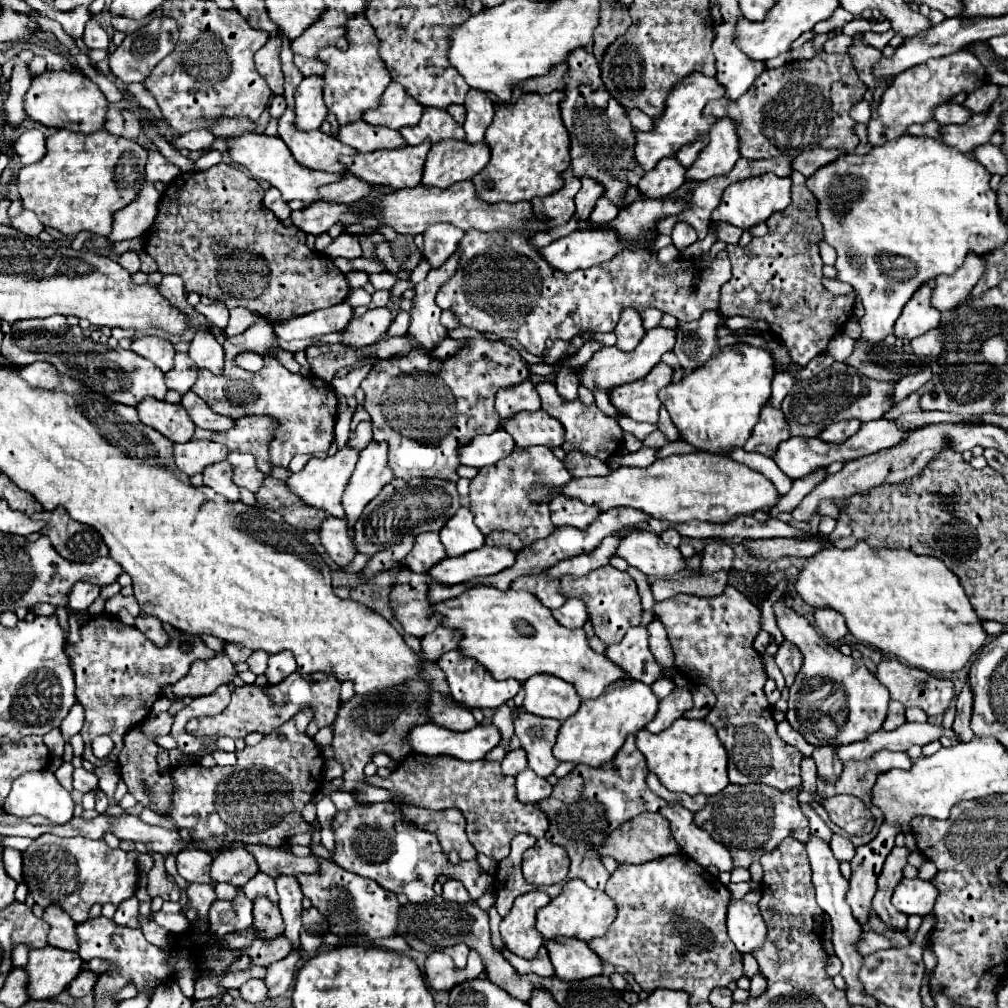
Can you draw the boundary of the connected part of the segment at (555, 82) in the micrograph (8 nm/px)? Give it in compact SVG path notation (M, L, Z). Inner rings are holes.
M559 64L559 66L555 66L553 72L545 74L543 78L523 80L519 84L519 88L521 88L521 92L541 92L541 94L553 92L553 90L565 90L565 80L563 80L565 72L567 72L567 64Z

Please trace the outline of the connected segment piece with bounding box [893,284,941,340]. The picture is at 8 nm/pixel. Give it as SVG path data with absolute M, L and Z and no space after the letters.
M923 284L907 302L901 312L901 318L895 324L893 334L903 340L913 340L923 336L931 328L937 328L941 322L941 312L931 306L931 292L929 284Z

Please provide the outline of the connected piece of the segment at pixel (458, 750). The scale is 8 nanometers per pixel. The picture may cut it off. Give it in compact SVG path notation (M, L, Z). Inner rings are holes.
M433 722L417 724L413 730L407 732L405 742L411 746L411 752L425 754L425 756L451 756L457 760L473 762L483 760L483 756L497 746L501 740L497 728L493 724L481 726L467 732L453 732Z

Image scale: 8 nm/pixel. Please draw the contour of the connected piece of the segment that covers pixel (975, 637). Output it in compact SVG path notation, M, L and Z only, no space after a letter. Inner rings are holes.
M861 542L851 550L821 550L815 556L807 558L795 588L809 606L837 610L857 640L879 648L883 654L902 664L937 676L959 672L989 638L963 586L959 584L959 578L941 560L917 556L909 550L867 550L867 546Z

